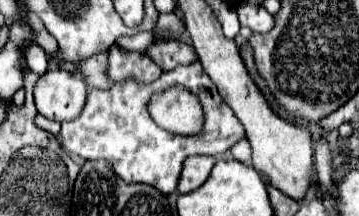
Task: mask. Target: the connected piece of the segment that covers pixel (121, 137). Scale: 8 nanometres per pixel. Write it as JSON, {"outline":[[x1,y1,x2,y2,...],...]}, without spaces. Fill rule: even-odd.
{"outline":[[197,62,187,66,177,66,169,72,163,72,161,78,157,78,151,84,143,84,137,80,123,80,115,84,109,90,93,88,87,94,87,102,83,106,83,112,63,122,61,126,61,138,63,148,85,158,85,160,107,160,115,174,127,182,143,182,159,188,163,194,171,194,177,190,177,182,183,170,183,162,189,156,197,154,225,154,231,150,233,144,245,138,245,130,241,122,235,118,231,108,221,100,215,84,211,84,211,78,203,70,203,66],[173,84,183,84,191,92,195,92,205,108,205,128,197,136,175,136,163,128,159,128,149,112,147,102,153,92,161,92]]}

